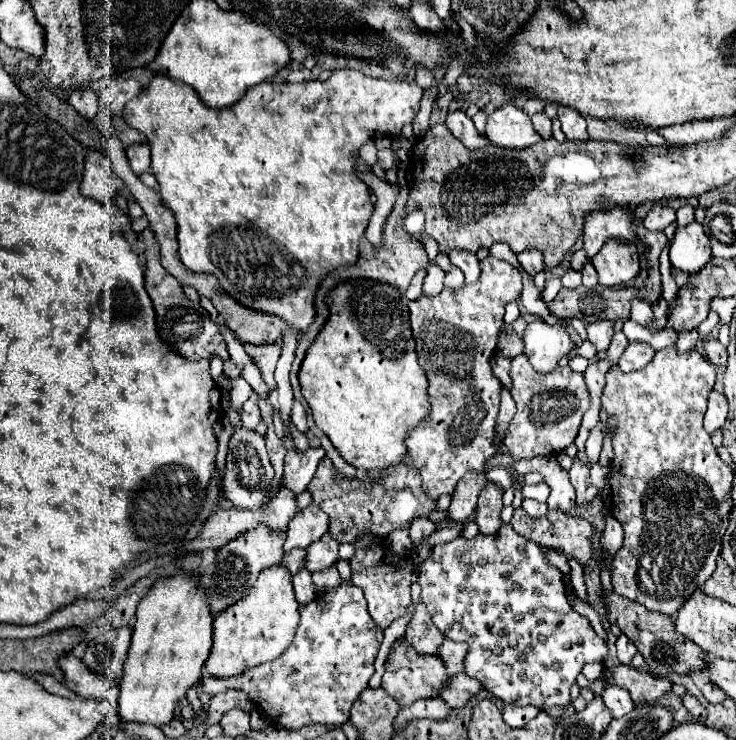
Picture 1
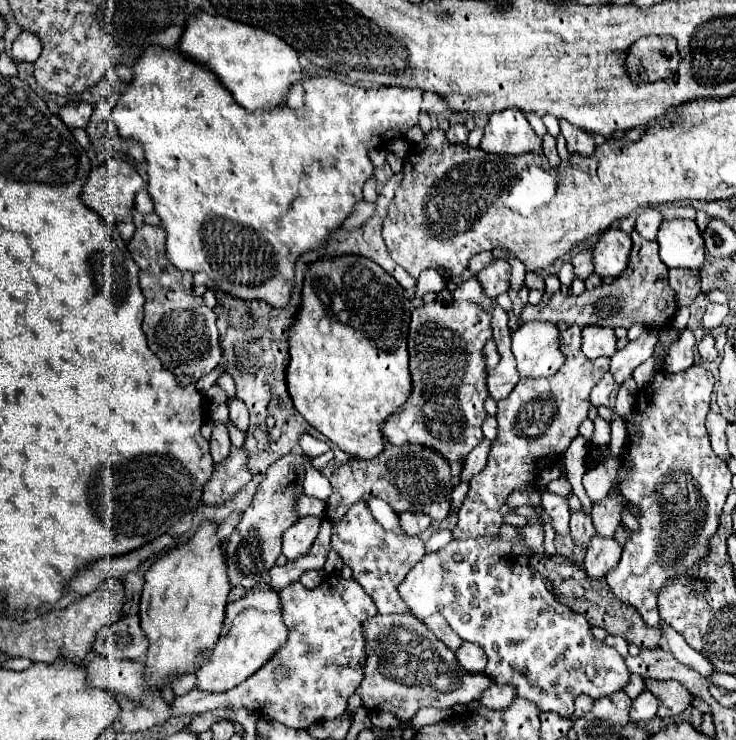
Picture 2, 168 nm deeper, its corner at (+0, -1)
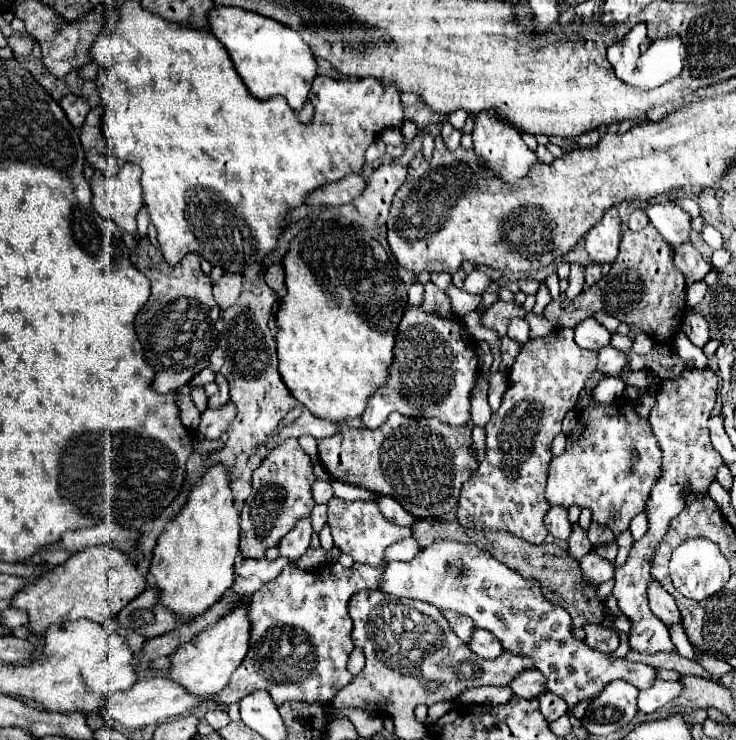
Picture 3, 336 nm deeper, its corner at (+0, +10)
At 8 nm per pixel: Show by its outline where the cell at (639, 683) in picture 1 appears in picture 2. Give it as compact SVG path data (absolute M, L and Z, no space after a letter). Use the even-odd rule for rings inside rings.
M644 679L644 683L646 683L646 689L652 691L652 693L660 699L660 703L672 711L672 715L682 713L682 711L690 705L692 695L690 695L690 691L688 691L684 685L680 685L678 681L654 681L654 679Z

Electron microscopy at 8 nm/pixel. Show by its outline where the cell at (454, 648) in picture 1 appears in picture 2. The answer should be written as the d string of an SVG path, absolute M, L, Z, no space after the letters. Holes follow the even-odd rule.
M464 641L456 651L456 659L466 671L472 671L472 673L482 673L484 667L486 667L486 655L474 643L466 643Z

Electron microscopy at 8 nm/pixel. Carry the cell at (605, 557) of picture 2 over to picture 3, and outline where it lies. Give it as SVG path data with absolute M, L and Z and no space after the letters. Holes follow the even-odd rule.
M590 552L584 558L580 558L580 568L582 568L584 582L590 582L590 584L602 584L614 578L614 564L612 562L608 564L596 552Z

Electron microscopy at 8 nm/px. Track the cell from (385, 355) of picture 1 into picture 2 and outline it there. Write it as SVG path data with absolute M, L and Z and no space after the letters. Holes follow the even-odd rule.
M344 255L344 257L336 257L330 261L316 261L308 267L306 277L304 277L304 291L302 291L302 307L296 315L296 321L290 329L290 365L286 369L286 379L288 379L288 391L290 397L294 401L294 407L298 409L298 413L322 435L326 435L332 443L336 443L342 451L346 451L350 457L360 457L360 459L374 459L376 455L380 455L380 449L386 447L384 441L384 433L380 431L380 427L384 425L384 419L388 419L388 415L400 411L400 407L404 407L404 403L408 401L408 393L412 393L412 375L408 371L408 363L410 363L410 355L408 355L408 329L410 329L410 313L412 313L412 305L408 301L408 297L404 295L404 289L400 287L400 283L396 283L396 279L392 279L382 267L376 267L376 263L372 263L370 259L364 257L356 257L356 255Z

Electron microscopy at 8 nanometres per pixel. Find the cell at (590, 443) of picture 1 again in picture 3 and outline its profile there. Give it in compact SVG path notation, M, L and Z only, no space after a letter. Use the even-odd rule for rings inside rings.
M600 378L598 386L594 388L594 396L600 398L602 404L614 402L618 396L622 396L624 392L624 382L620 378Z

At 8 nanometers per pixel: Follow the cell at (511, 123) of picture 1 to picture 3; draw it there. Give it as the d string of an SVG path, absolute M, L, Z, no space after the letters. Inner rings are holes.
M488 112L478 114L474 118L472 140L474 140L474 152L476 152L476 156L480 156L484 160L484 166L488 166L494 176L508 180L508 182L516 182L516 180L524 178L528 174L530 166L536 164L536 160L538 160L536 154L532 150L528 150L528 146L524 144L522 136L516 128L508 126L506 122L502 122L494 114L488 116Z

